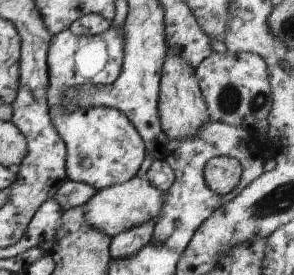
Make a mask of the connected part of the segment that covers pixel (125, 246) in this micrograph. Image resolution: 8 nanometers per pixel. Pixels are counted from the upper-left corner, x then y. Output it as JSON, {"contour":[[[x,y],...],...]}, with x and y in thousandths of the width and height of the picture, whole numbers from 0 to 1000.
{"contour":[[[503,796],[497,807],[452,822],[391,862],[378,862],[374,916],[388,942],[418,942],[463,924],[493,887],[503,887],[507,865],[520,855],[527,807]]]}

